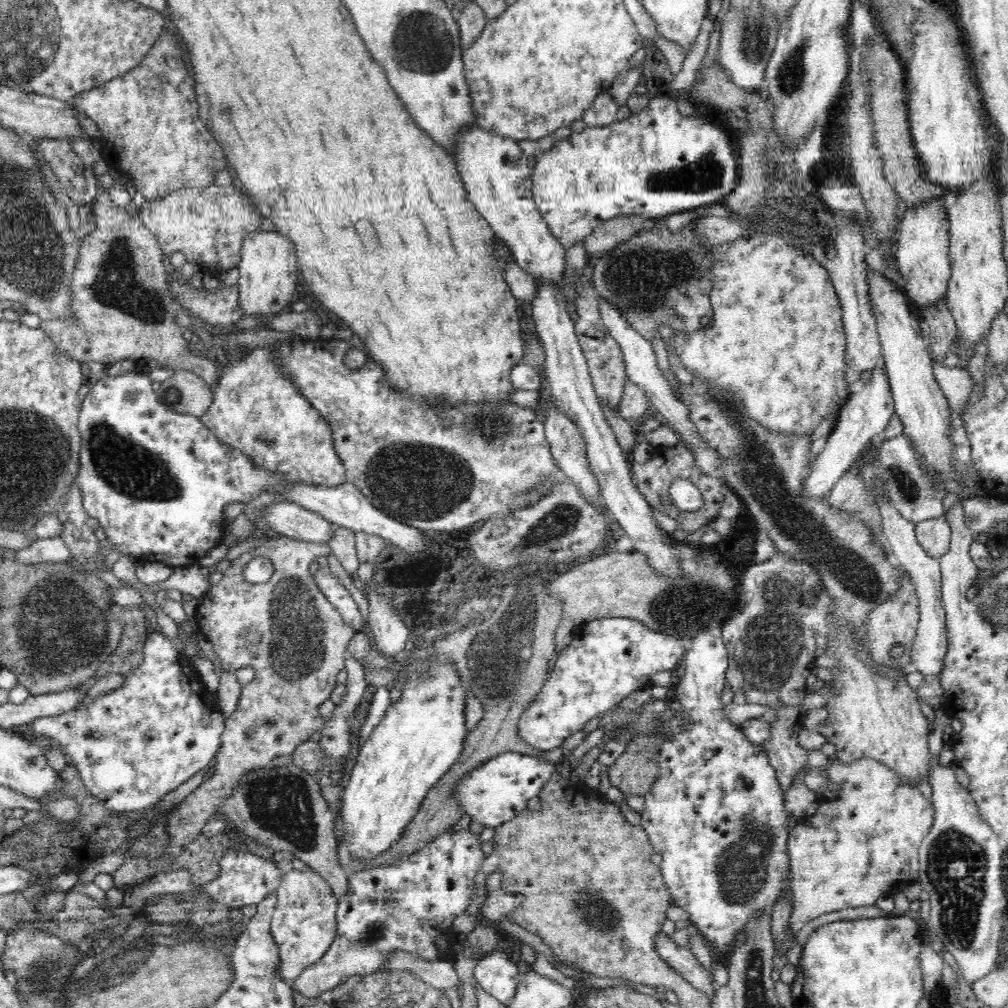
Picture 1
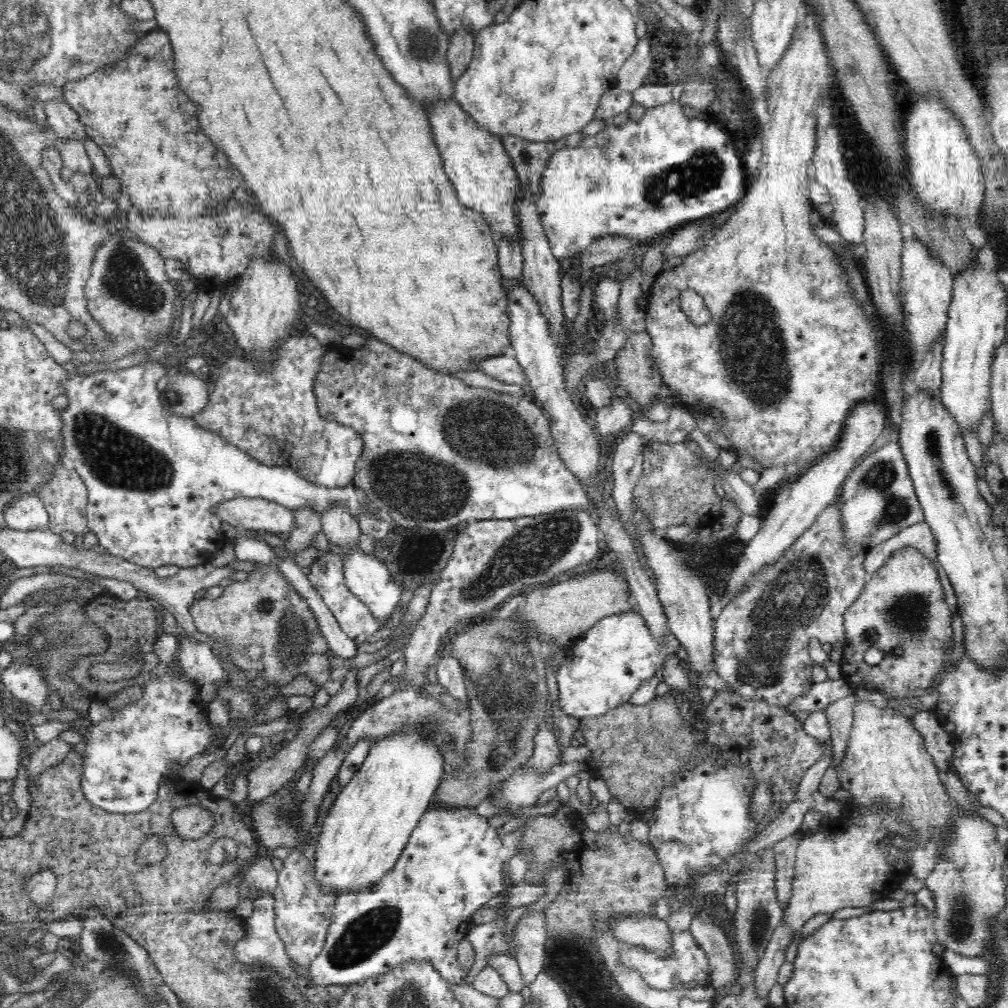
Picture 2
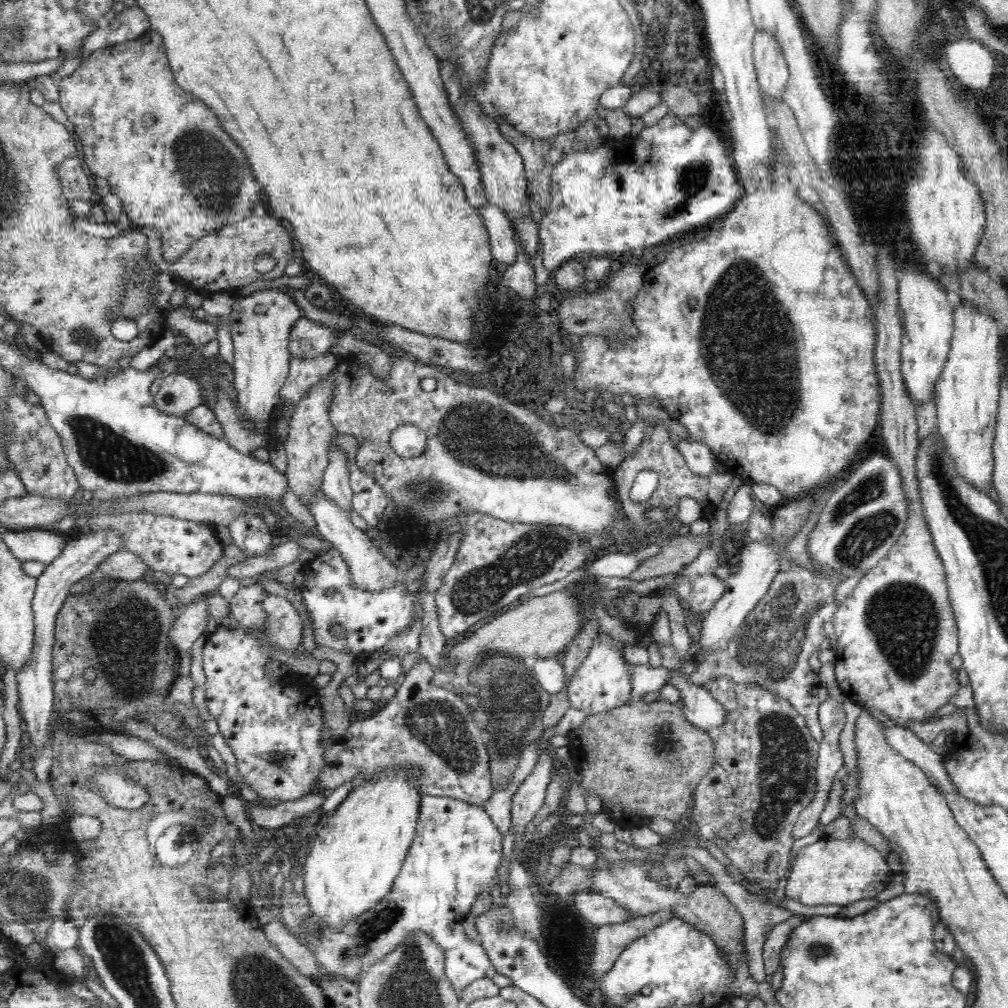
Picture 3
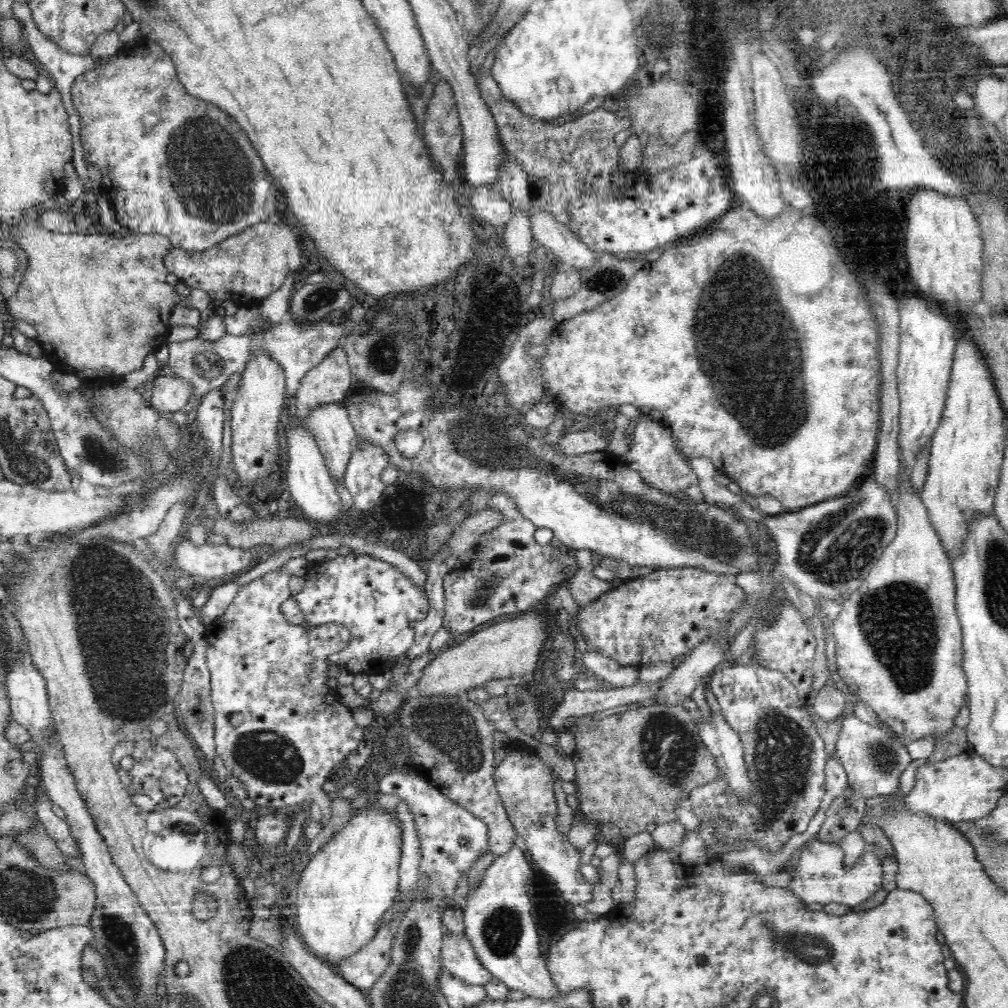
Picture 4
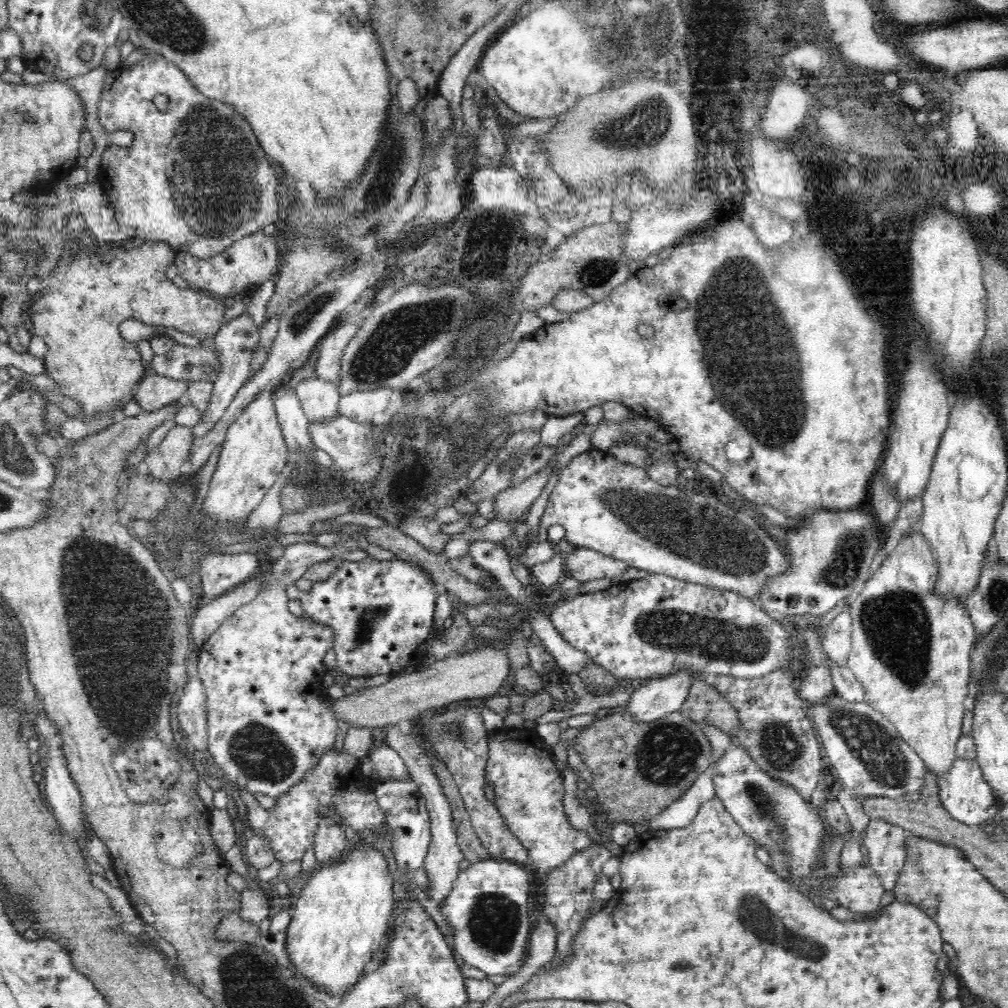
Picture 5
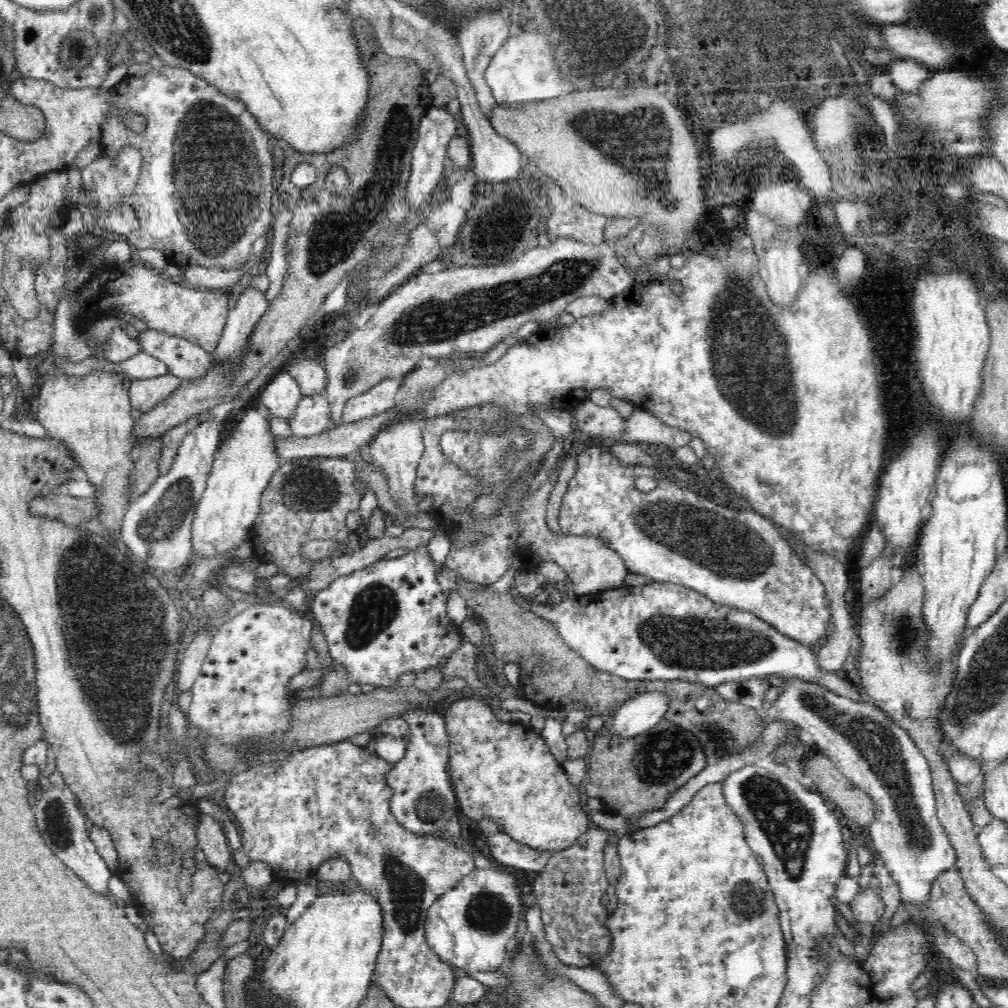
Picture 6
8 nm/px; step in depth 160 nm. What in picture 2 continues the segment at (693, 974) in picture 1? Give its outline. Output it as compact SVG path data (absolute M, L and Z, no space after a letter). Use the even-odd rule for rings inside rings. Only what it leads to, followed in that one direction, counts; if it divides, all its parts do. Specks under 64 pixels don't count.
M612 914L608 918L610 932L619 940L640 946L654 952L670 952L672 950L672 930L666 921L652 914Z

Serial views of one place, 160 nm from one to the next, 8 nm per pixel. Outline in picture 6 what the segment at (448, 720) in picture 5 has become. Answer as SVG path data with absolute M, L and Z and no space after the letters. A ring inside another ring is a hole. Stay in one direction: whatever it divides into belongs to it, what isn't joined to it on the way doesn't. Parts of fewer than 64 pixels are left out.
M498 831L487 838L490 852L500 867L505 869L522 869L530 872L542 872L550 858L554 856L551 850L538 850Z

